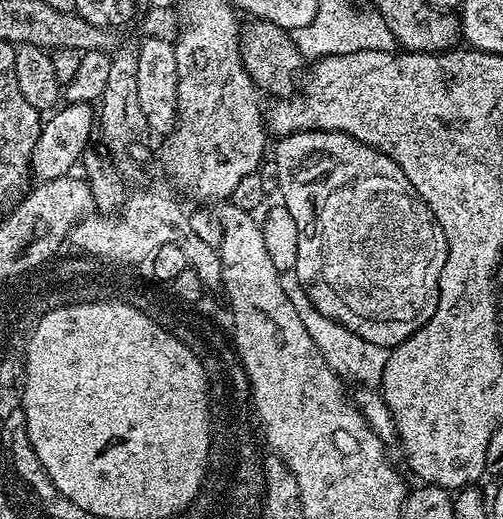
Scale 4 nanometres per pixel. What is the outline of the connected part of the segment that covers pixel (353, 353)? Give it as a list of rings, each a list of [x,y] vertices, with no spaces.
[[[294,270],[281,272],[280,289],[288,293],[288,301],[292,301],[296,313],[300,315],[300,321],[304,321],[304,329],[308,329],[308,337],[312,337],[316,349],[320,349],[324,361],[332,370],[337,371],[339,376],[347,380],[355,379],[354,383],[358,385],[377,388],[381,384],[388,354],[387,348],[372,341],[364,341],[364,337],[352,333],[352,329],[340,325],[335,319],[330,319],[316,310],[307,297],[306,290],[300,285],[298,274]]]

